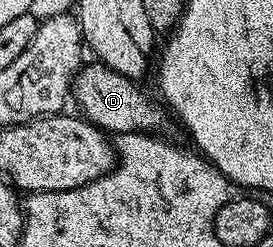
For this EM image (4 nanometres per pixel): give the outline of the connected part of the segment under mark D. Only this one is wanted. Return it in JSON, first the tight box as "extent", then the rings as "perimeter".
{"extent":[71,63,170,135],"perimeter":[[[99,63],[85,64],[72,82],[71,96],[80,104],[79,112],[99,129],[112,135],[122,133],[163,134],[170,122],[170,113],[159,100],[144,97],[137,82],[131,77],[118,75],[118,71],[107,69]]]}

